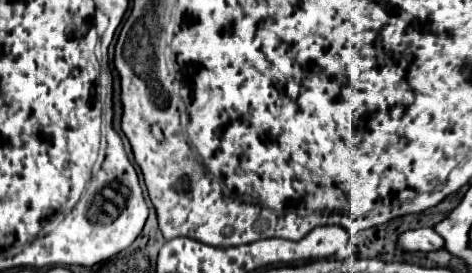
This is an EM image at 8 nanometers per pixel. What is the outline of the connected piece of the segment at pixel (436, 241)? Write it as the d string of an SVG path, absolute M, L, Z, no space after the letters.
M417 229L407 231L399 237L399 247L405 251L437 251L443 249L445 241L433 229Z

